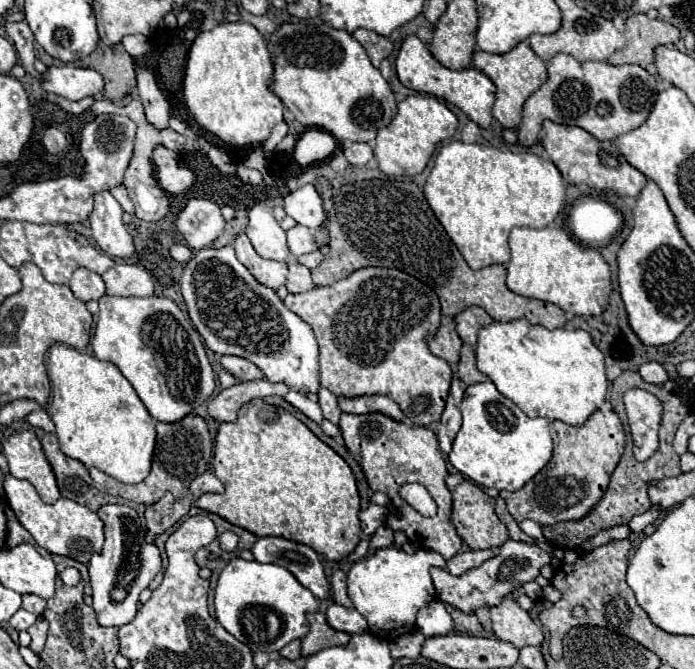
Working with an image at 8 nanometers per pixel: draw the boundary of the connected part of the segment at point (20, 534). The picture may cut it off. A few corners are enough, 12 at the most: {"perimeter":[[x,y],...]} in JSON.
{"perimeter":[[11,508],[7,516],[9,548],[27,542],[47,558],[47,550],[33,540],[33,536],[19,524]]}

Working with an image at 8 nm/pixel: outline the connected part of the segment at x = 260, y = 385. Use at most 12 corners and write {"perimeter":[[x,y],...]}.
{"perimeter":[[237,382],[209,402],[221,424],[237,416],[241,404],[263,396],[285,396],[283,382]]}

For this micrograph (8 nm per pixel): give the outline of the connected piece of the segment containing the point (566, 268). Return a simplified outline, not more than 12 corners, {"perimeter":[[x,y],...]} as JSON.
{"perimeter":[[513,228],[507,288],[577,316],[609,306],[603,256]]}

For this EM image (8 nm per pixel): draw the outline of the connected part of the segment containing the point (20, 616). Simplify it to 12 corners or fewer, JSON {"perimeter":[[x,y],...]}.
{"perimeter":[[19,608],[9,620],[17,632],[27,630],[37,616]]}

